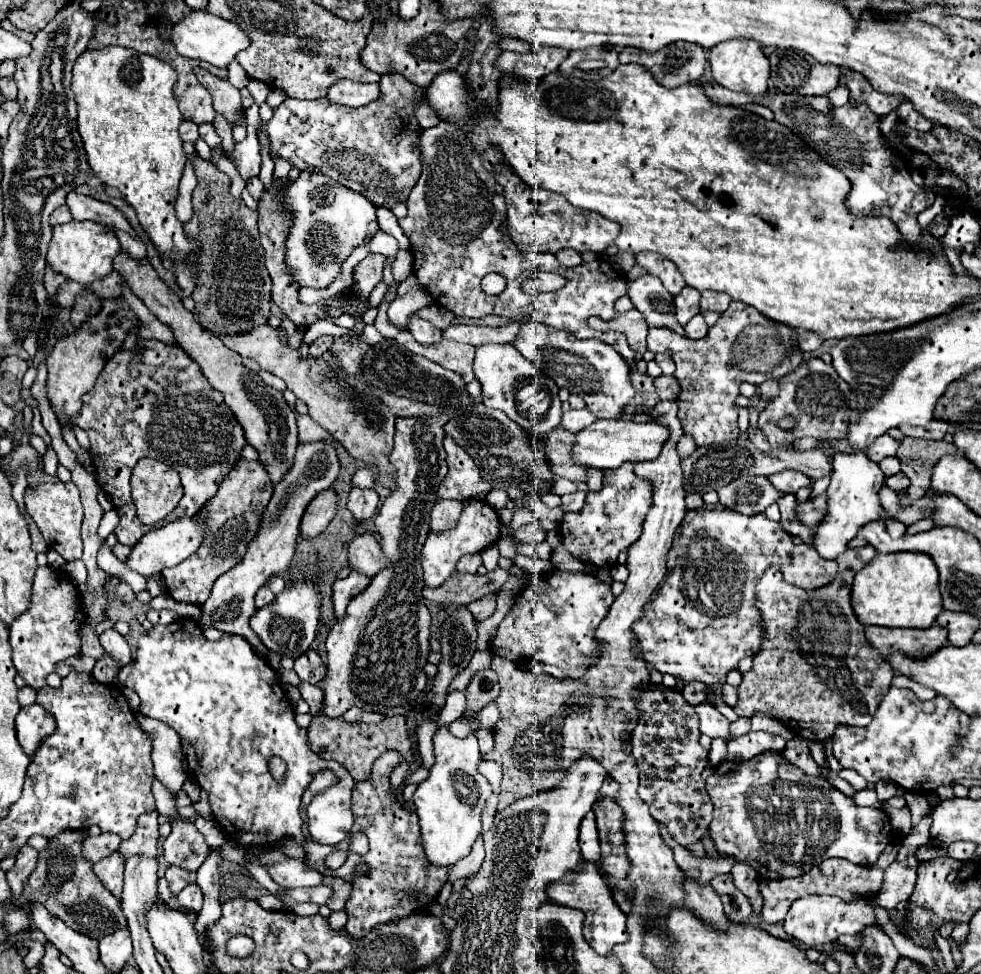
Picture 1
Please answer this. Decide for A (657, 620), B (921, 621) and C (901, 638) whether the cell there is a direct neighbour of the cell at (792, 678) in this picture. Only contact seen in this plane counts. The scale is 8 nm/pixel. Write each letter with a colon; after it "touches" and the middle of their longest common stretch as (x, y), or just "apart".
A: touches (787, 583)
B: touches (851, 592)
C: touches (873, 644)

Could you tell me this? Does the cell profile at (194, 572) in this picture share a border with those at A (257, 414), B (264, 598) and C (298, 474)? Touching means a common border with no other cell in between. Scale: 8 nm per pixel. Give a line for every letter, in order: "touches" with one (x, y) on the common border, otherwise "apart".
A: touches (267, 473)
B: apart
C: touches (246, 553)

